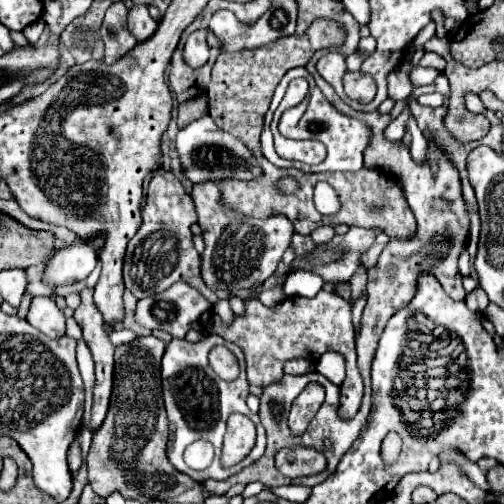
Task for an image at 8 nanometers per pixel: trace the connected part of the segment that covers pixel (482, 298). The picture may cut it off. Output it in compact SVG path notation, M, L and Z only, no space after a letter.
M476 288L472 294L466 296L466 304L468 304L474 312L484 312L486 306L490 304L490 300L488 300L488 296L486 296L480 288Z

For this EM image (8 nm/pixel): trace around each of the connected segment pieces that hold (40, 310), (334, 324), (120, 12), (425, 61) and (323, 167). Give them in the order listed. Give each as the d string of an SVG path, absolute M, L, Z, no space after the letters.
M34 298L28 312L28 322L48 338L60 338L66 332L66 316L56 306L54 298Z
M320 292L316 298L290 296L276 310L268 310L260 304L260 300L246 302L246 316L236 316L230 326L222 324L222 320L214 314L208 330L220 334L222 338L234 342L244 350L248 382L260 388L266 388L274 382L280 382L284 376L282 364L286 360L304 358L318 360L324 352L334 350L340 352L346 360L346 380L340 391L340 407L338 414L341 418L352 418L359 410L364 385L359 369L356 368L356 348L354 348L354 326L352 326L352 306L346 304L344 298L332 292Z
M114 2L102 22L102 40L104 40L104 58L102 62L112 64L118 62L124 52L130 52L136 46L136 40L126 28L128 8L124 2Z
M426 52L424 58L418 62L418 66L422 68L436 68L438 72L444 72L444 66L446 66L446 60L434 52Z
M292 68L290 72L286 72L286 76L280 82L280 100L284 98L284 90L288 86L290 80L294 80L294 76L306 78L310 82L310 96L308 96L308 106L306 112L302 114L302 118L298 120L298 124L292 130L286 130L284 134L288 138L296 138L296 140L304 140L304 138L312 138L312 140L320 140L326 150L328 150L328 158L318 164L318 166L308 166L308 164L290 164L290 160L282 160L282 158L272 158L272 140L264 138L264 156L278 168L298 168L302 172L348 172L348 170L360 170L362 168L362 154L370 144L370 126L350 118L346 114L342 114L340 110L336 110L320 92L320 88L314 84L314 78L308 74L306 68Z

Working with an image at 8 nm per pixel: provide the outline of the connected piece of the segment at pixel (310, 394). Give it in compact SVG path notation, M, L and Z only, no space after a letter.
M316 382L308 384L306 390L292 404L290 418L288 418L290 430L294 434L302 434L306 430L306 426L310 424L310 420L316 416L322 402L324 402L324 388Z

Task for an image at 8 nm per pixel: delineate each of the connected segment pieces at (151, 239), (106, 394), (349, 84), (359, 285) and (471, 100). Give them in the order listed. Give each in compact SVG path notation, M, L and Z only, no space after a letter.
M158 174L152 178L148 186L146 206L142 208L144 224L136 232L136 236L128 242L126 258L124 258L124 284L138 298L152 298L174 282L186 282L196 288L212 306L216 304L216 294L202 282L200 278L200 254L192 244L190 226L198 220L196 206L190 194L184 190L182 182L172 174Z
M84 288L80 292L82 296L82 304L76 308L74 312L74 320L80 324L82 332L84 332L84 342L88 344L94 364L96 364L96 382L94 382L94 404L92 404L92 428L98 428L108 412L108 404L110 404L110 396L112 396L112 382L114 382L114 346L106 334L106 324L104 318L100 314L100 310L94 306L92 300L94 290L92 288Z
M346 72L344 74L344 91L346 95L363 103L369 103L376 95L374 79L362 72Z
M360 266L360 270L354 274L354 278L350 280L350 284L352 284L352 296L354 296L354 302L362 296L362 292L366 290L366 278L368 278L368 274L366 274L366 268L364 266Z
M466 92L466 94L464 94L464 100L466 100L466 108L468 108L470 112L474 112L474 114L482 114L484 104L480 102L478 94L474 94L474 92Z

